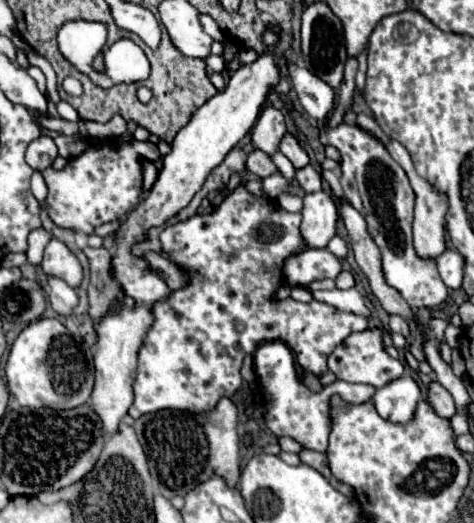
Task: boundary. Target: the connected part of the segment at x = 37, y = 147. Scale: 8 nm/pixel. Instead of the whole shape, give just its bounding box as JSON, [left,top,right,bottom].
[26,136,58,170]

